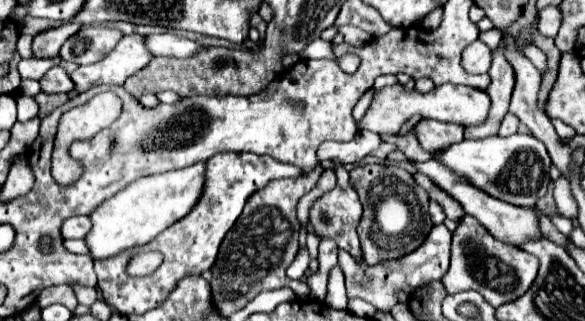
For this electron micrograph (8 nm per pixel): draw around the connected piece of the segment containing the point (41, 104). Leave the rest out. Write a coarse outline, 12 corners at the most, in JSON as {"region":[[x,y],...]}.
{"region":[[68,94],[34,96],[38,118],[46,118],[54,108],[68,102]]}

